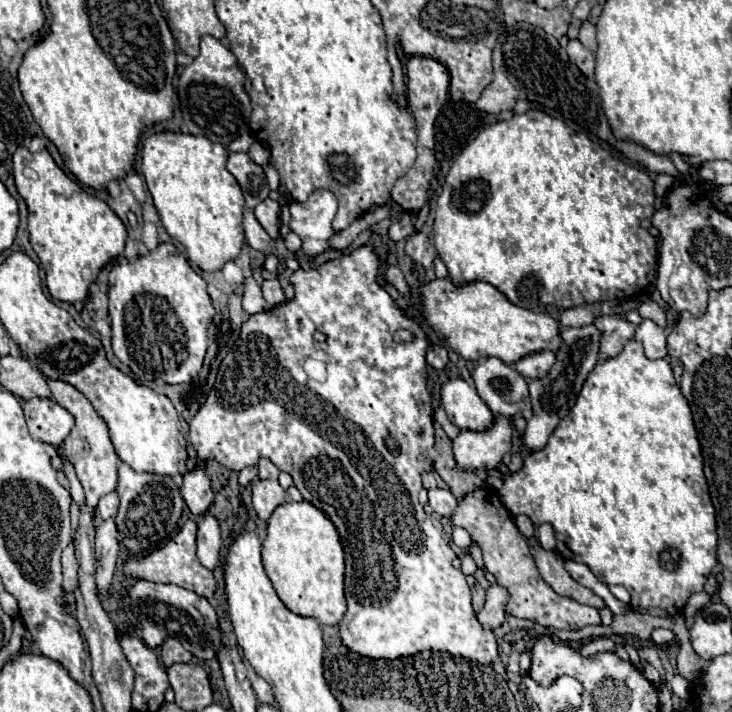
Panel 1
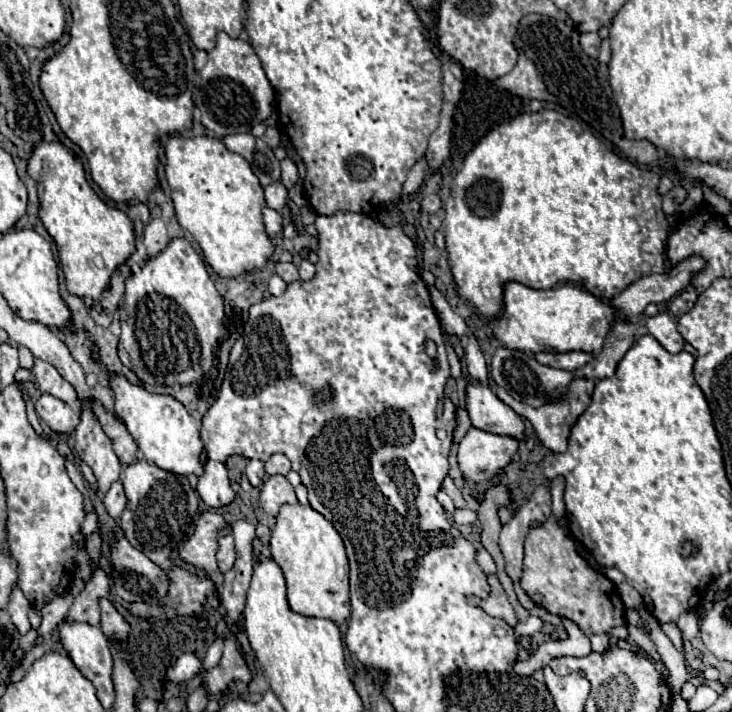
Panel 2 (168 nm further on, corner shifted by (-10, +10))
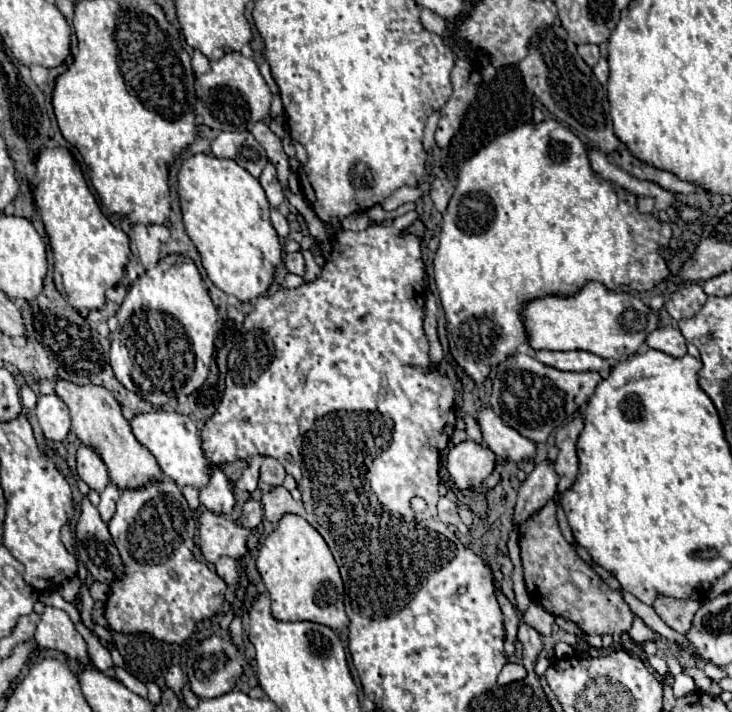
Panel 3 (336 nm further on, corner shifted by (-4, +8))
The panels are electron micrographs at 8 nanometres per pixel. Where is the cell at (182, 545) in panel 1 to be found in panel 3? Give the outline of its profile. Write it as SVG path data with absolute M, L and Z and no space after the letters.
M204 510L200 514L198 546L208 562L216 562L220 556L242 558L248 552L248 536L250 532L220 514L214 514L210 510Z

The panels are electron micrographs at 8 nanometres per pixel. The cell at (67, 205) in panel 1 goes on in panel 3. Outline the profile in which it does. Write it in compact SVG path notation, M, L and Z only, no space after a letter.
M42 148L36 162L34 204L46 226L54 254L54 282L64 300L78 312L104 308L106 288L120 282L128 264L128 236L96 204L80 166L64 148Z

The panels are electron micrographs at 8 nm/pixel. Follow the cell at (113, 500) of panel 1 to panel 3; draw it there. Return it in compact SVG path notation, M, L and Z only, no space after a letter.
M108 484L102 492L100 492L100 504L98 504L98 512L102 516L102 520L110 522L110 518L114 516L116 510L116 500L120 496L120 488L116 484Z

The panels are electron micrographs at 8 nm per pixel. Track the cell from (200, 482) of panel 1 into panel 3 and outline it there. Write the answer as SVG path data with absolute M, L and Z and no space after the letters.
M212 466L210 482L200 490L200 502L204 508L216 514L230 514L234 508L234 494L232 484L224 476L224 472L218 466Z

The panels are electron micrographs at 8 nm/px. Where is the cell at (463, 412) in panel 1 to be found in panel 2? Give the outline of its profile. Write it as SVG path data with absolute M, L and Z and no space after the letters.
M470 384L466 410L470 414L472 426L490 434L510 436L516 440L526 438L526 428L522 418L506 406L488 386Z

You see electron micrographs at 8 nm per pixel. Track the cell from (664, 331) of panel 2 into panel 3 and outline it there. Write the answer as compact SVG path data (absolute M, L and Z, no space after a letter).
M658 326L656 330L652 330L646 338L646 344L654 350L666 352L670 356L684 356L686 354L686 340L680 334L680 330L670 328L670 326Z

